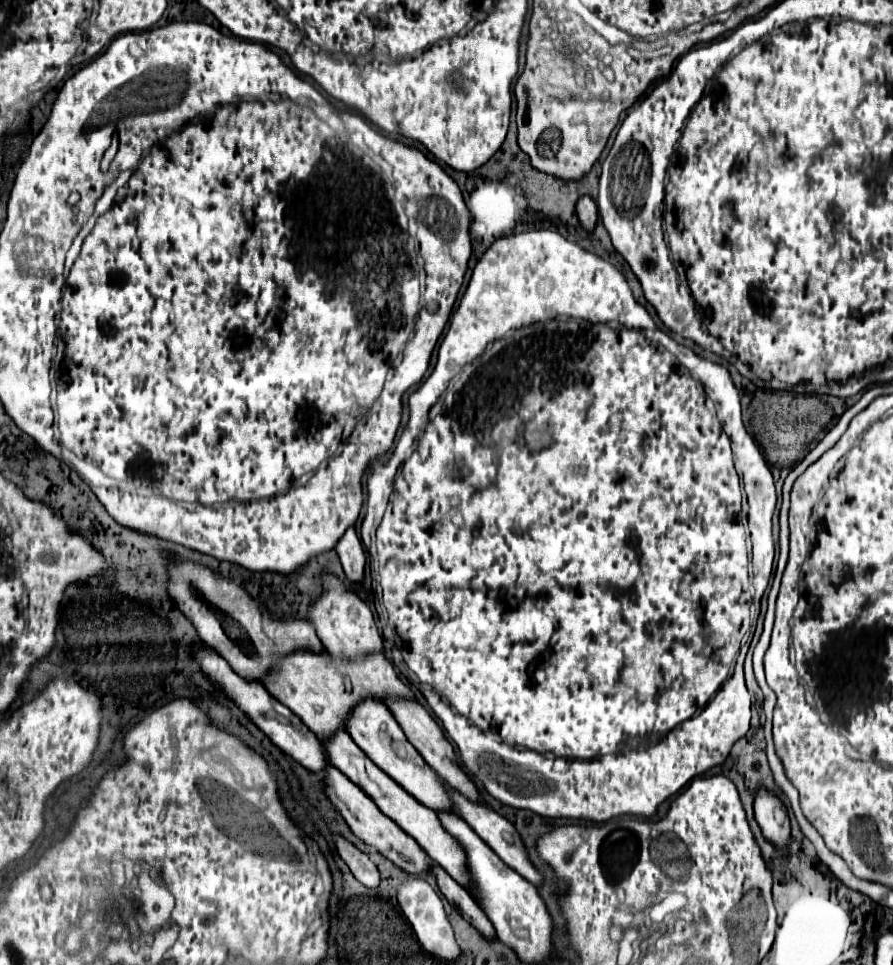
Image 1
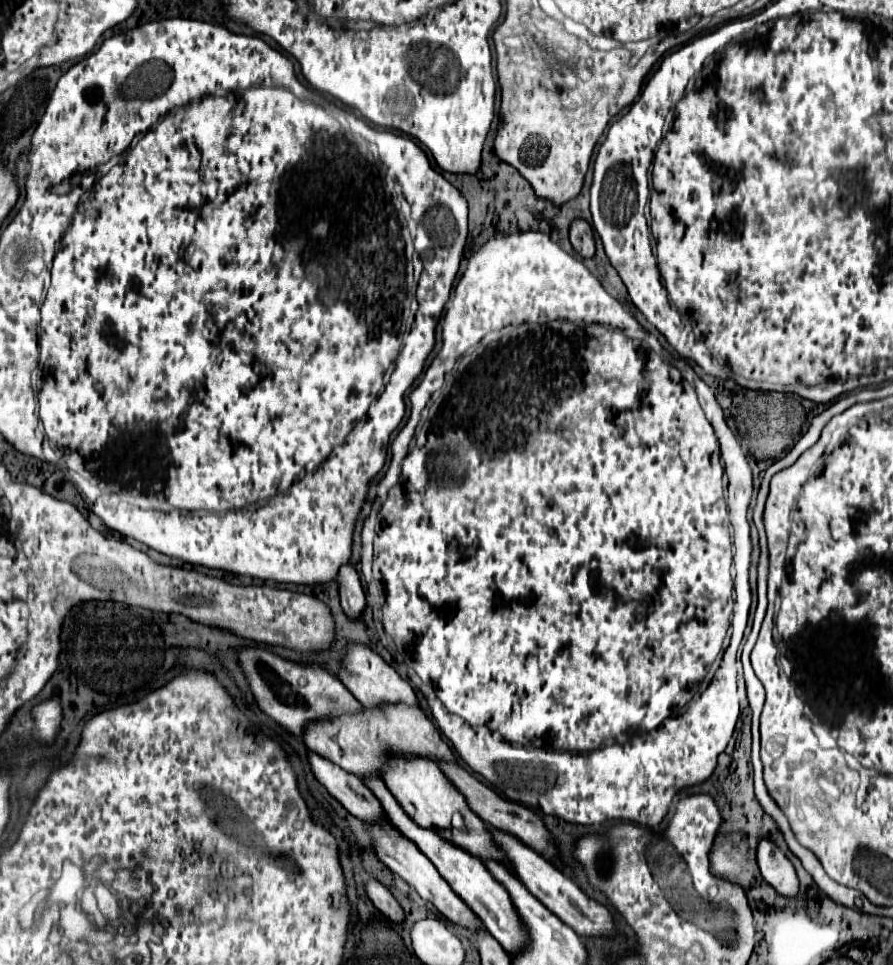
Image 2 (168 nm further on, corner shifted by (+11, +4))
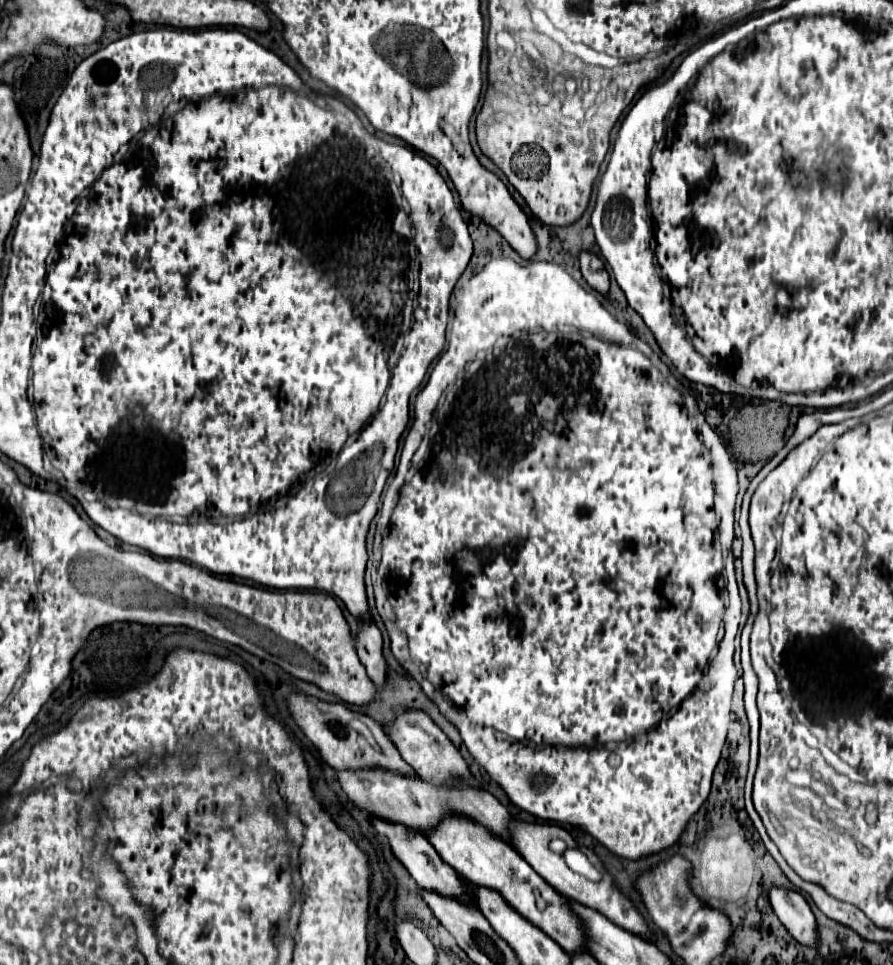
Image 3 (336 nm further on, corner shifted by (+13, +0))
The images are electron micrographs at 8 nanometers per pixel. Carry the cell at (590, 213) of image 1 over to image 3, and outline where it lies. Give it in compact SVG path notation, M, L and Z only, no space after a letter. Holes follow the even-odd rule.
M580 251L580 271L592 289L600 291L602 295L608 293L608 287L610 287L608 273L598 255L594 255L590 251Z

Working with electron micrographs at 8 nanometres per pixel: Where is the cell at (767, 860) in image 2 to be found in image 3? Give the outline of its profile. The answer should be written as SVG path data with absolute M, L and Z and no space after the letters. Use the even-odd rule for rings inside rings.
M772 885L768 895L770 895L774 913L784 923L784 927L792 933L792 937L808 947L816 947L818 945L816 919L810 911L810 905L802 897L802 893Z

